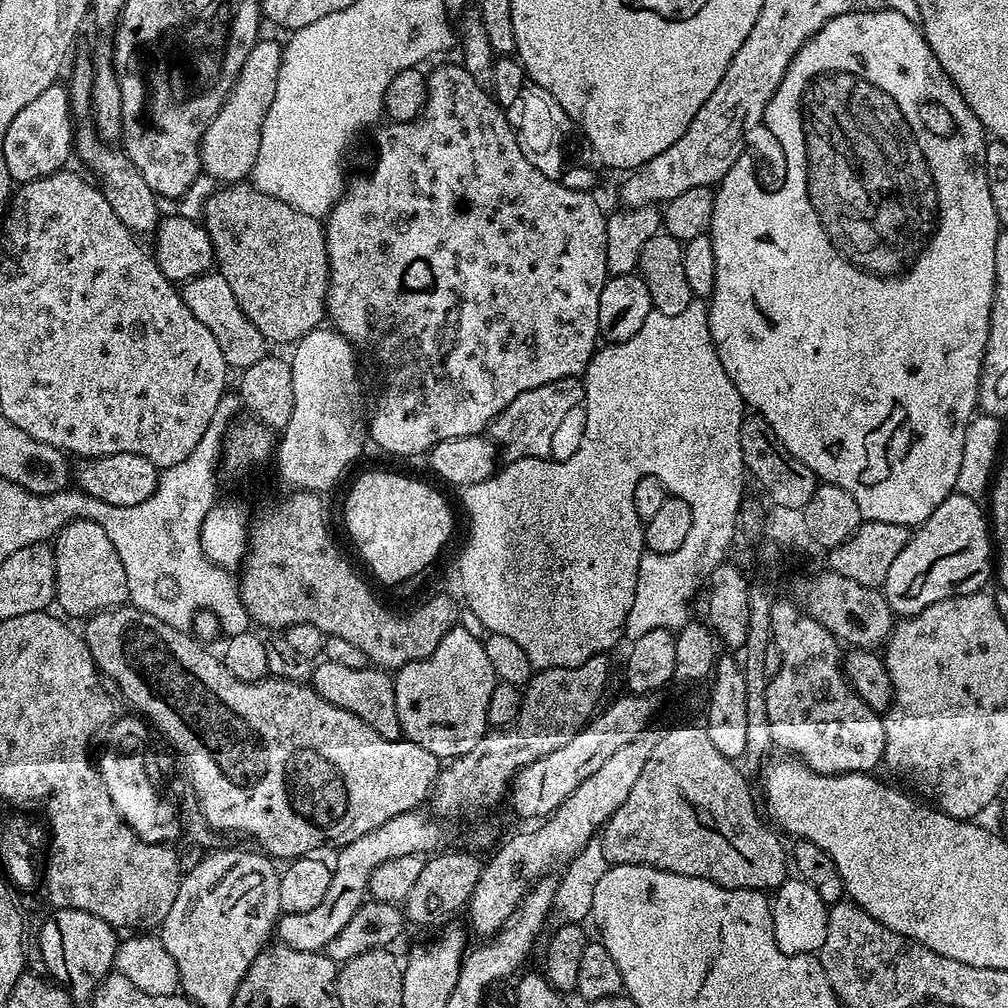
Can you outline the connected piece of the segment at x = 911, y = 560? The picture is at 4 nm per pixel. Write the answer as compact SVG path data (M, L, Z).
M951 492L942 506L909 535L882 586L885 600L897 617L917 616L934 602L981 591L987 585L984 583L993 579L994 536L985 509L976 504L979 503L971 496Z

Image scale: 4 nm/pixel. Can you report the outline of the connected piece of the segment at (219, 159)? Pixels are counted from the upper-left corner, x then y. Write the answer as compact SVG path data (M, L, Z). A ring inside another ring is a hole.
M257 39L246 62L242 62L240 77L228 91L224 104L206 126L200 140L200 167L217 182L225 185L244 182L252 175L252 167L258 158L260 135L270 102L274 100L280 69L281 41Z

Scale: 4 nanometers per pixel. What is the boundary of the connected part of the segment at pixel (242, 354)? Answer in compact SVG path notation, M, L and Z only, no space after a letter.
M209 270L203 276L183 281L179 293L190 314L194 314L194 318L198 318L198 322L202 322L202 326L206 326L214 334L229 369L243 370L254 366L254 362L261 360L269 351L269 341L264 339L258 326L254 326L254 322L250 322L250 318L242 314L242 306L238 306L226 278L222 278L219 271Z

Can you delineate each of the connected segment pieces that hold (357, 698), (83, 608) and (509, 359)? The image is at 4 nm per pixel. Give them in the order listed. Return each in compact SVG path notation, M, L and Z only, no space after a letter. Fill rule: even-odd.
M324 660L317 663L312 669L311 687L316 689L316 693L326 702L338 706L342 710L350 710L366 726L378 730L382 738L391 740L401 739L400 723L398 722L398 710L394 706L394 686L393 677L387 671L375 666L350 670L347 666L337 666L336 663Z
M71 520L54 537L56 554L56 598L65 617L87 618L108 608L121 607L128 600L128 579L122 558L114 550L106 530L93 520Z
M459 63L440 64L431 73L427 73L428 81L428 100L424 103L424 111L415 120L407 120L404 124L395 122L385 123L385 128L377 127L376 149L372 152L372 161L368 164L365 172L360 172L356 177L347 181L346 187L333 206L331 212L326 217L324 224L324 237L326 238L326 250L328 251L328 293L326 295L326 316L330 321L331 327L335 331L341 332L344 337L352 343L352 347L357 353L373 356L376 364L380 367L380 372L384 375L384 389L376 396L376 409L371 409L370 419L366 424L366 432L372 440L384 452L389 452L392 456L416 456L427 453L438 442L446 442L446 438L462 438L463 436L481 435L491 425L492 420L499 412L506 410L518 394L526 394L526 390L534 390L538 386L546 386L546 382L558 382L567 376L583 377L588 363L592 361L600 340L600 327L598 326L598 302L602 302L602 286L607 282L609 273L606 264L606 212L600 209L598 201L592 197L591 191L579 192L573 188L568 188L560 180L552 180L538 166L530 166L526 162L526 154L518 150L518 142L514 138L514 130L510 122L506 122L504 109L494 99L493 93L482 90L478 82L474 82L472 75L466 71Z

